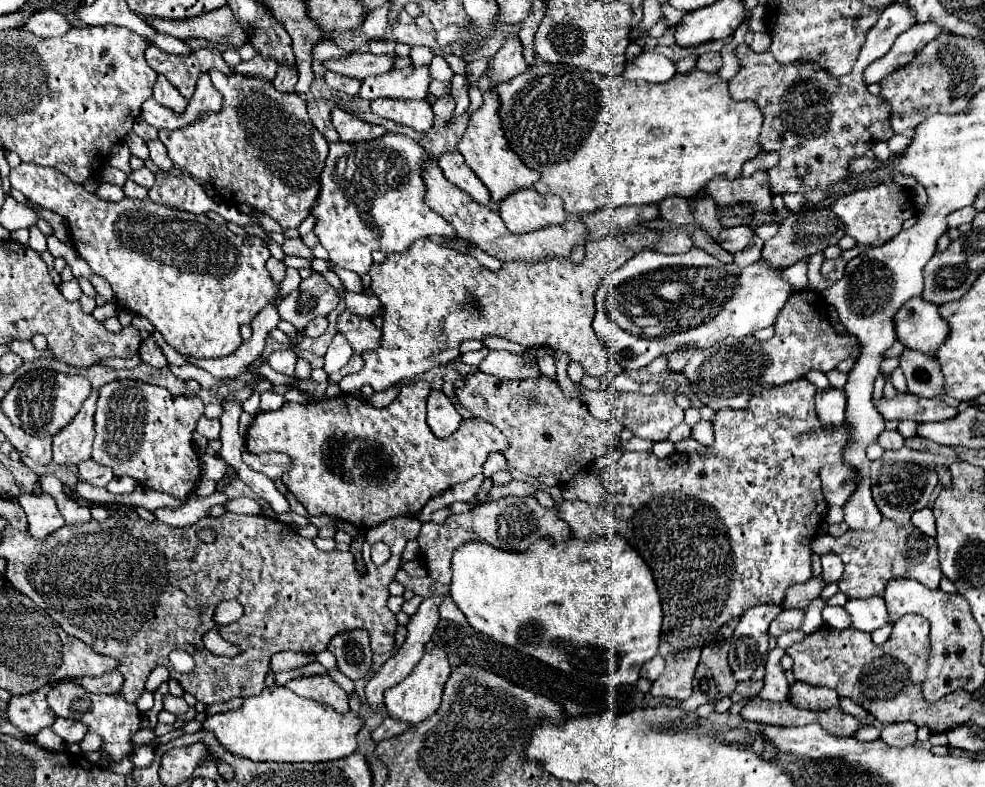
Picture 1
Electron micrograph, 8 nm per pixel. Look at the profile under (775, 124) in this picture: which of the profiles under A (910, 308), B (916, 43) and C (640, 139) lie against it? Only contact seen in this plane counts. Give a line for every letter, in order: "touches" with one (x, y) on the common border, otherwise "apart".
A: apart
B: touches (885, 53)
C: touches (758, 109)

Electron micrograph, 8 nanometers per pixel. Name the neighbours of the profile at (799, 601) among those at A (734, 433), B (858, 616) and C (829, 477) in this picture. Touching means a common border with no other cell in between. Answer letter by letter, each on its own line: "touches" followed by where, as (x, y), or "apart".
A: touches (791, 585)
B: apart
C: apart

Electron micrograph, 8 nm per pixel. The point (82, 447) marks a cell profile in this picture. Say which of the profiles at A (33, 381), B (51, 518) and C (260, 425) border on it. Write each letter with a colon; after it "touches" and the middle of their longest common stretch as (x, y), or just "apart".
A: touches (75, 415)
B: apart
C: apart

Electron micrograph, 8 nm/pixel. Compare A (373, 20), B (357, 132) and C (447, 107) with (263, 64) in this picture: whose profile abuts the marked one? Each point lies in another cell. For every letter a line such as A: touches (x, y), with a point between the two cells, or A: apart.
A: apart
B: apart
C: apart

